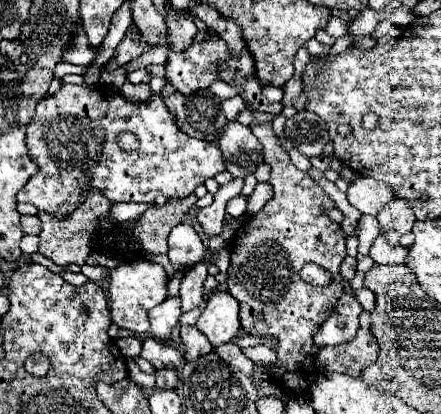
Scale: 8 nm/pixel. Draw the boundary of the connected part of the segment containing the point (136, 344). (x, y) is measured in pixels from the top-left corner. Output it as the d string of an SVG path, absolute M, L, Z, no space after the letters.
M123 337L123 339L119 341L119 349L121 349L121 353L123 353L125 357L137 359L137 357L141 355L141 341L135 339L135 337Z

